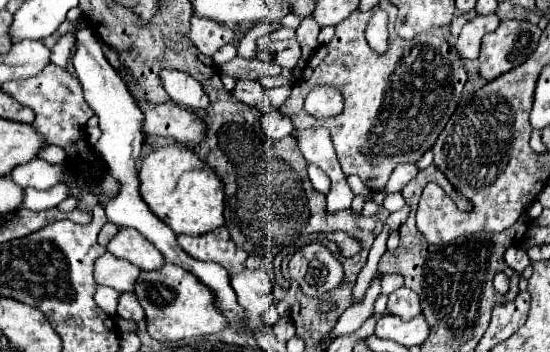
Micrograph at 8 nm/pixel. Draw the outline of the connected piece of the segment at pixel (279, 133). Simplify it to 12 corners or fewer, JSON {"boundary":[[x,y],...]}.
{"boundary":[[280,111],[264,113],[262,131],[282,139],[294,131],[290,117]]}

